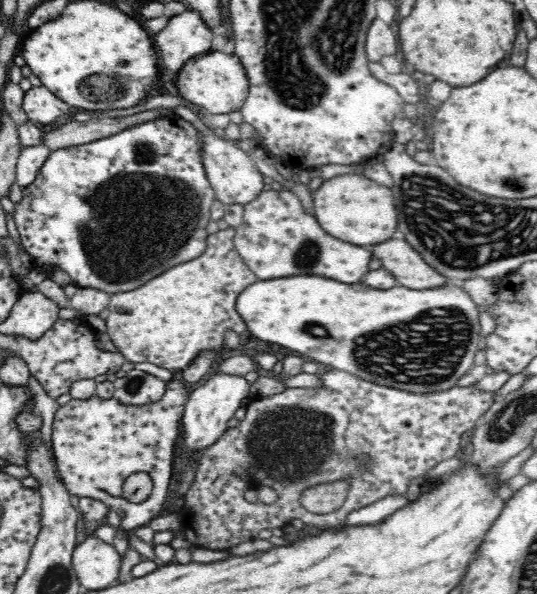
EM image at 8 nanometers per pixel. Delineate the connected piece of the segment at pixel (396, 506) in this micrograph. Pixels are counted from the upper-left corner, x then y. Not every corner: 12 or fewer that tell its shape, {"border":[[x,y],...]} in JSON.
{"border":[[386,495],[346,517],[347,526],[380,525],[410,501]]}

